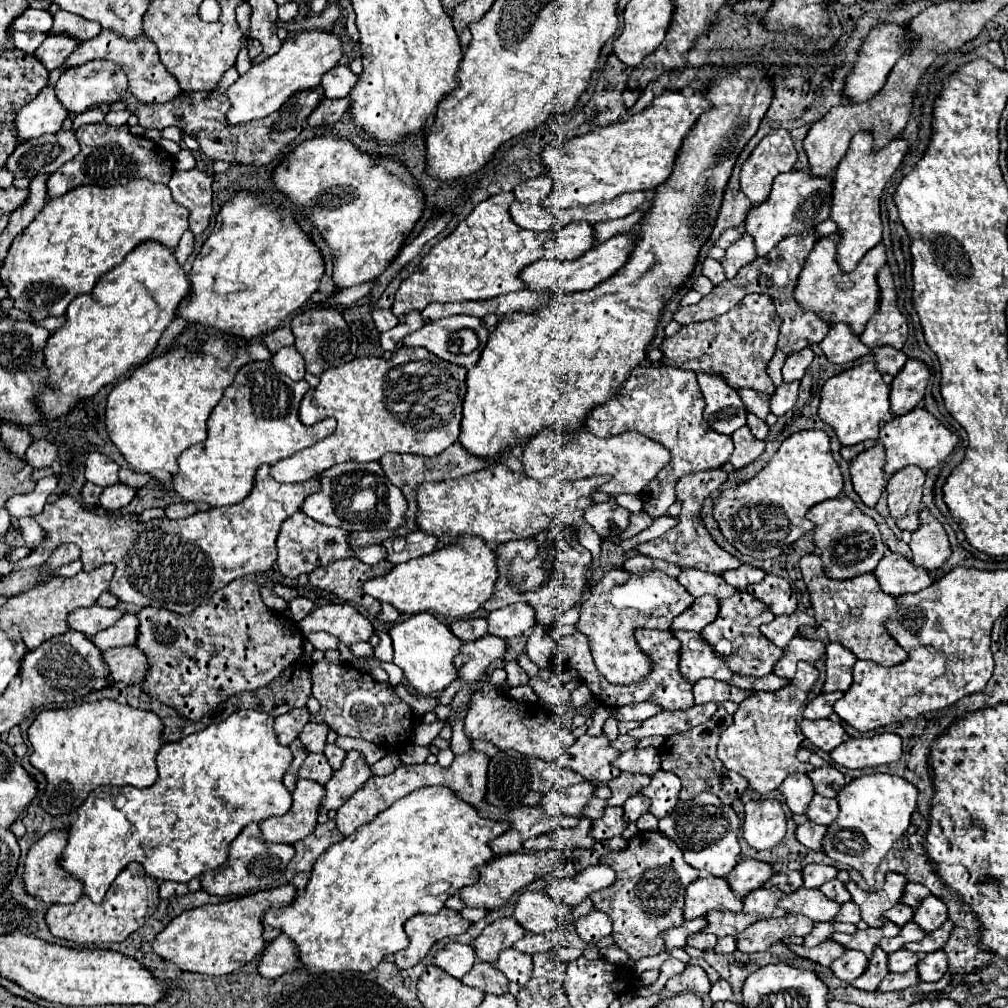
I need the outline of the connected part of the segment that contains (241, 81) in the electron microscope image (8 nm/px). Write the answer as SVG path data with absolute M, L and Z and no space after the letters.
M305 31L301 35L283 41L281 49L267 61L253 65L245 75L241 75L229 89L227 97L231 109L225 113L229 125L249 123L253 119L263 119L281 109L281 105L295 93L303 89L313 89L321 83L327 69L333 69L341 59L341 39L333 31Z

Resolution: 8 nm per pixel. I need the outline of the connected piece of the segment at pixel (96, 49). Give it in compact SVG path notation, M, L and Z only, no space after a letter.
M101 29L101 33L97 37L93 37L91 41L83 41L69 57L67 61L61 65L61 69L71 69L77 65L83 65L91 59L109 59L117 65L121 65L123 73L129 79L129 91L141 101L141 103L163 103L163 101L171 101L171 97L179 95L179 83L175 81L175 77L171 77L171 73L167 73L167 69L163 69L163 63L159 61L157 55L157 47L153 45L153 41L141 33L135 39L125 39L119 33L111 33L111 29Z

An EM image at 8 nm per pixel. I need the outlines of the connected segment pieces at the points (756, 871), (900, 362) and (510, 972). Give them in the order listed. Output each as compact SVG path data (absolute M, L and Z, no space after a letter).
M743 859L727 875L727 883L737 897L745 897L753 889L761 887L773 875L771 865L757 859Z
M889 345L887 347L873 347L871 353L873 353L873 359L875 359L875 365L877 365L879 373L897 375L903 369L905 361L907 361L903 351L891 349Z
M505 949L499 953L499 959L495 961L495 967L505 973L509 981L515 981L519 985L525 985L531 979L533 973L533 961L527 957L527 953L519 953L517 949Z

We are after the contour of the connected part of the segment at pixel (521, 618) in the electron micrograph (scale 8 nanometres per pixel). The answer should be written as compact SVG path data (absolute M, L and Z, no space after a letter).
M513 603L487 615L487 633L501 639L521 635L529 631L533 625L535 625L535 611L523 603Z

